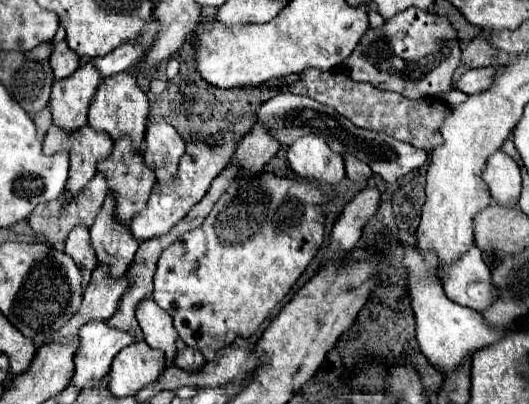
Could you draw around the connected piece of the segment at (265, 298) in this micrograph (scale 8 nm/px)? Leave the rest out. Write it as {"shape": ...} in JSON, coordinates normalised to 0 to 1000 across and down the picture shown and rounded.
{"shape":[[[520,431],[459,436],[444,446],[410,495],[388,550],[331,604],[323,604],[297,649],[289,743],[316,777],[323,777],[338,837],[376,866],[388,891],[433,856],[448,832],[474,832],[509,772],[543,733],[561,688],[577,673],[611,594],[611,480],[554,441],[527,441]]]}

